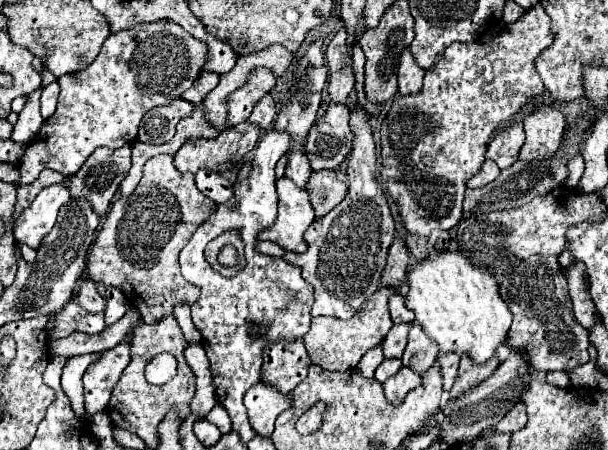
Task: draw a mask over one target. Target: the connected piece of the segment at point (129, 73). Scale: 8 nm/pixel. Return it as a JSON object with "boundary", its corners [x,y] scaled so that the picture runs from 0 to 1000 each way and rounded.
{"boundary":[[[280,42],[184,73],[145,153],[128,162],[128,171],[95,171],[99,216],[92,251],[72,269],[66,296],[49,313],[33,358],[36,393],[26,411],[56,402],[69,376],[89,376],[115,393],[155,331],[217,322],[237,251],[260,233],[280,233],[280,224],[313,198],[339,136],[342,100]]]}

